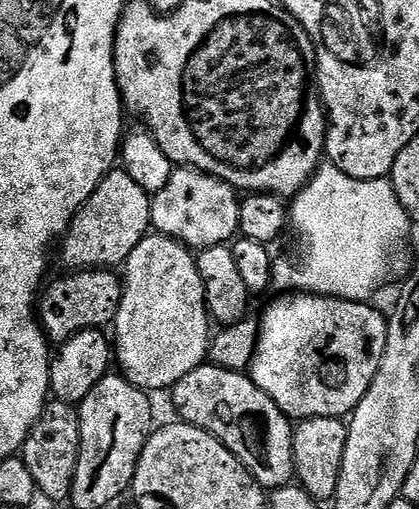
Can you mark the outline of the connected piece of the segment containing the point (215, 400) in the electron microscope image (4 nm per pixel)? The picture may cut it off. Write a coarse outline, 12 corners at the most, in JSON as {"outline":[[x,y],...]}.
{"outline":[[212,362],[171,389],[184,423],[266,490],[295,480],[288,416]]}

